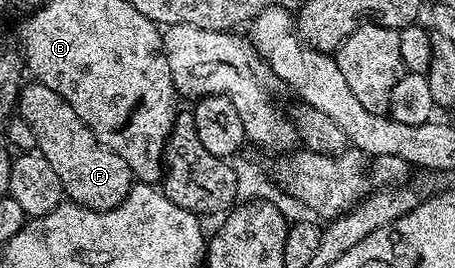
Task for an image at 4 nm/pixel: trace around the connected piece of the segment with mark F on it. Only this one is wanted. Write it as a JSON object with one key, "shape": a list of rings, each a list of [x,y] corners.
{"shape":[[[35,81],[23,85],[22,93],[18,96],[16,110],[20,117],[31,126],[32,132],[36,135],[37,153],[42,154],[44,160],[48,160],[48,164],[52,164],[52,172],[56,172],[56,176],[60,176],[62,193],[69,201],[89,210],[111,210],[126,199],[132,185],[132,175],[128,164],[124,164],[124,160],[120,160],[120,156],[116,156],[116,152],[112,152],[107,146],[100,144],[96,140],[96,136],[84,124],[84,120],[80,120],[80,116],[76,116],[76,112],[72,112],[70,105],[59,94],[52,92],[52,88]]]}

